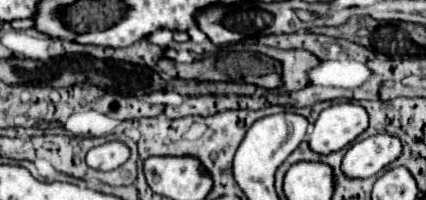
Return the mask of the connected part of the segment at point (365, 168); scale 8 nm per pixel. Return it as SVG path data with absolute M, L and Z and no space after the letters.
M374 134L362 142L354 142L342 158L342 174L346 178L370 178L402 154L398 138L388 134Z

